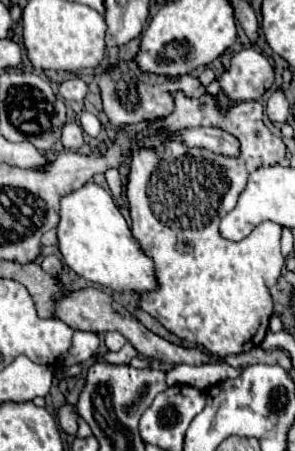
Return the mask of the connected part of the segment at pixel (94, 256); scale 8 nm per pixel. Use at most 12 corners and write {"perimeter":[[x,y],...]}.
{"perimeter":[[87,183],[61,201],[59,251],[91,283],[155,291],[109,191]]}

